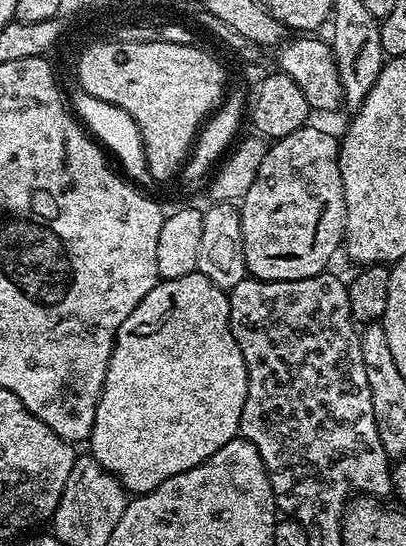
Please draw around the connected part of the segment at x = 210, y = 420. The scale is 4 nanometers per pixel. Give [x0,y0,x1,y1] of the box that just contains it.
[88,271,248,494]

